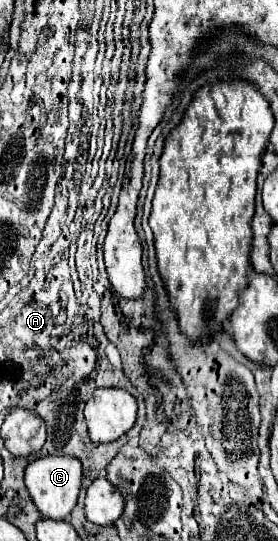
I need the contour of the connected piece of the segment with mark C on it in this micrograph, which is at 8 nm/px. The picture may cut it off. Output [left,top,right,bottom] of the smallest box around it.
[25,457,81,521]

